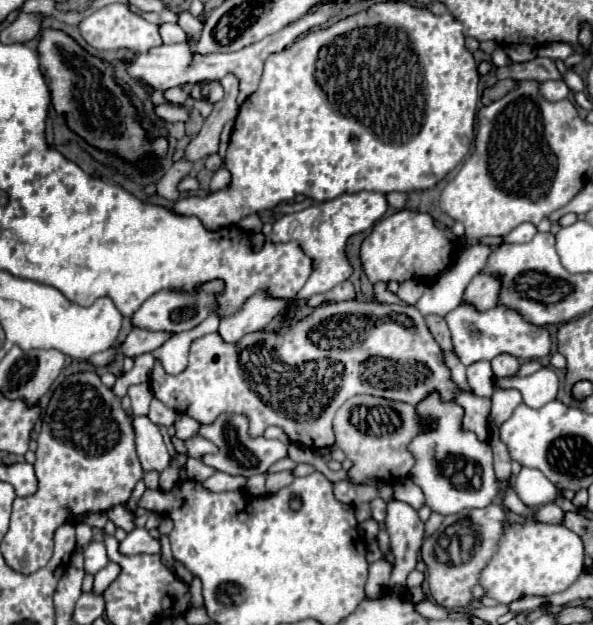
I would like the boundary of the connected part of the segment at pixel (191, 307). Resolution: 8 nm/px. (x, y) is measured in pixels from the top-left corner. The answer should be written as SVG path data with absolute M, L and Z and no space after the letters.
M212 281L212 283L202 285L194 293L184 293L184 291L160 291L160 293L154 293L132 315L132 325L136 325L138 329L156 329L156 331L168 331L168 333L180 333L180 331L192 329L198 323L202 323L214 311L214 305L216 305L214 295L218 291L222 291L222 287L224 287L222 281Z

